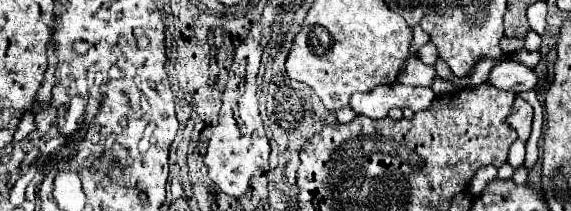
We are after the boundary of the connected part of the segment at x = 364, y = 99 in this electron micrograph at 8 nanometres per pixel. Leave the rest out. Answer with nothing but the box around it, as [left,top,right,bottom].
[349,84,435,118]

